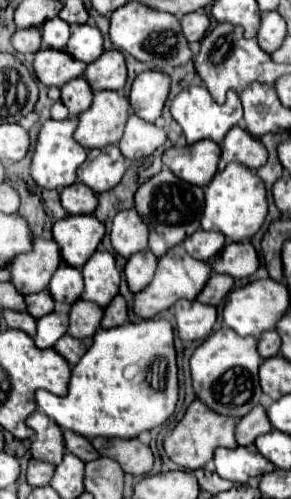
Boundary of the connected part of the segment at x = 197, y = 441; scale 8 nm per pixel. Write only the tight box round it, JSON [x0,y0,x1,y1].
[164,399,238,469]

